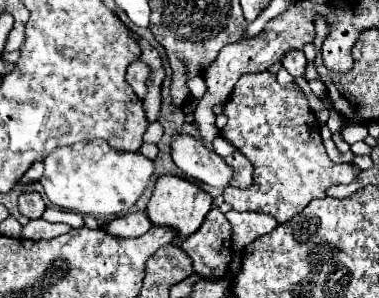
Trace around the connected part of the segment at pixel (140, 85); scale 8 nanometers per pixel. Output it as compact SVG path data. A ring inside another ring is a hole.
M134 61L134 63L128 67L126 81L130 83L130 87L134 89L134 93L136 93L140 99L146 97L146 81L148 81L148 75L150 75L150 67L148 67L144 61Z

